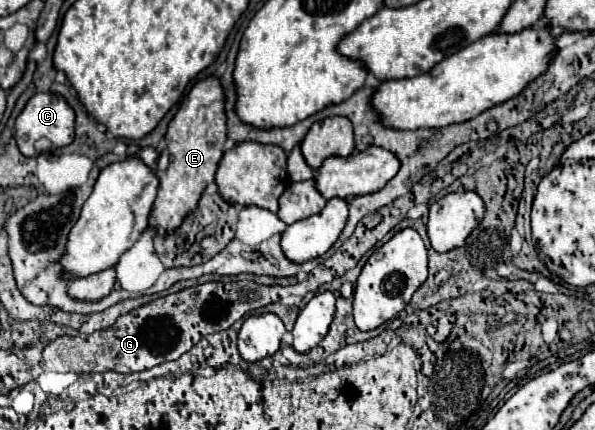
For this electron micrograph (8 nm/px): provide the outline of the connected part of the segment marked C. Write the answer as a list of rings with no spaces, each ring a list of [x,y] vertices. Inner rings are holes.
[[[36,93],[24,107],[24,111],[16,119],[16,141],[18,149],[26,157],[36,157],[40,151],[34,147],[34,143],[46,137],[50,139],[52,147],[66,147],[74,139],[74,111],[66,105],[66,101],[60,95],[54,93]]]

